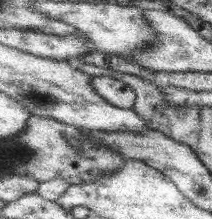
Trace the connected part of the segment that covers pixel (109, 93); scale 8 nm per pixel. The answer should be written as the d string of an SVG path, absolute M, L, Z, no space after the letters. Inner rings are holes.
M105 75L93 77L93 88L107 102L113 103L113 106L134 110L137 101L137 92L134 87L129 86L123 79Z

